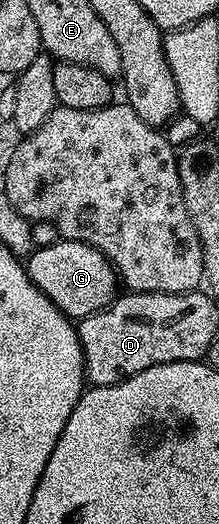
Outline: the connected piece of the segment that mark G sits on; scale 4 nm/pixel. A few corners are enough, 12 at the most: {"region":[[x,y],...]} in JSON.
{"region":[[57,238],[27,257],[31,282],[70,318],[119,295],[95,246]]}

